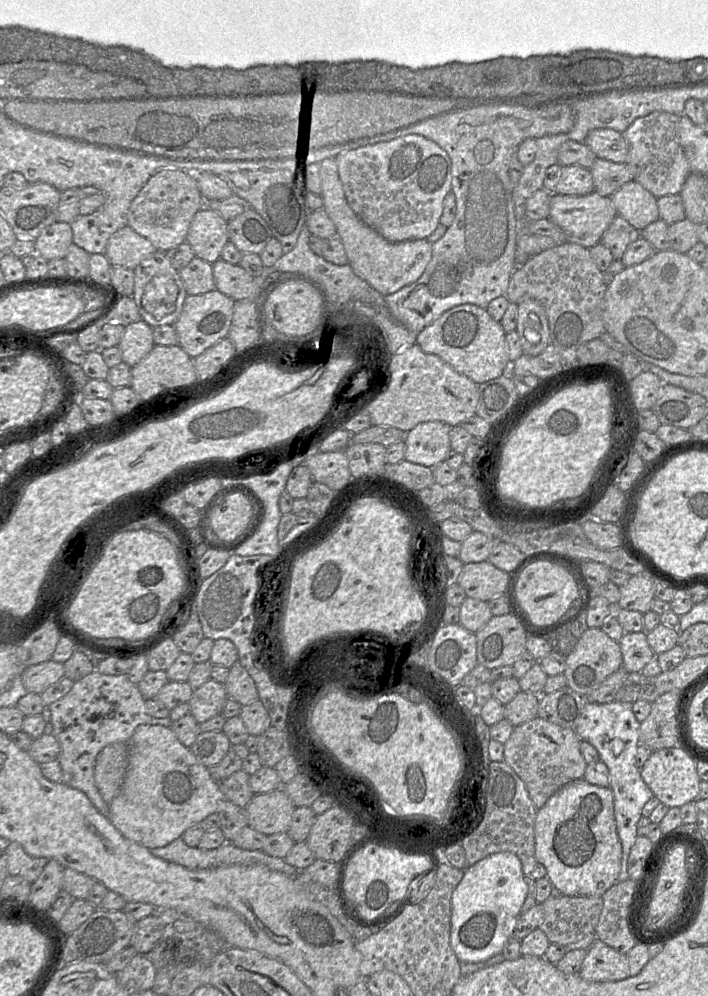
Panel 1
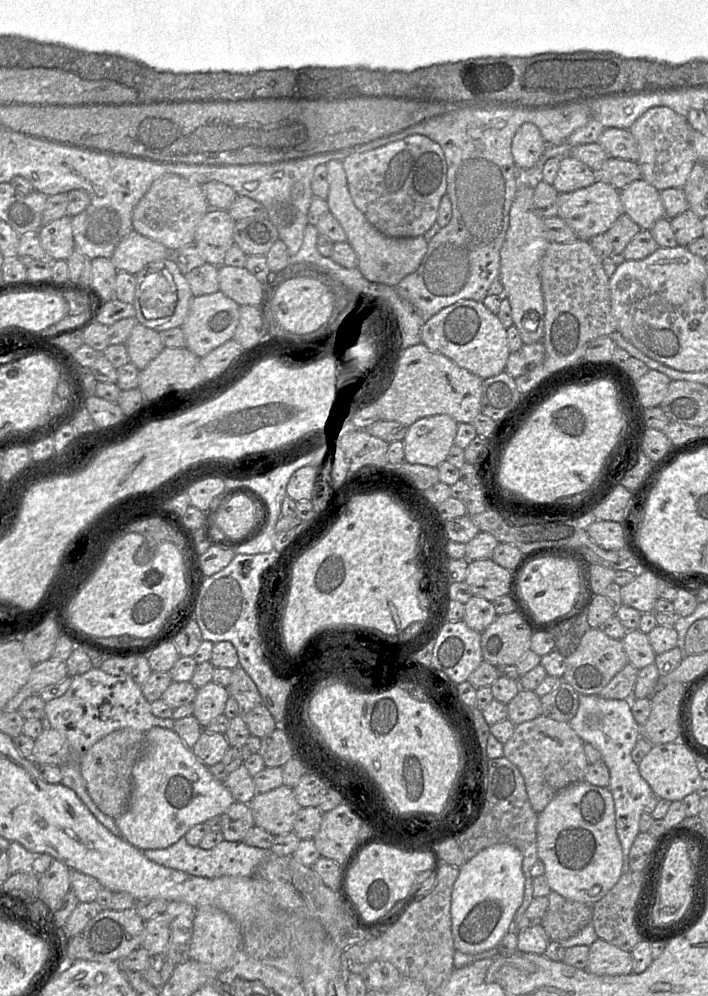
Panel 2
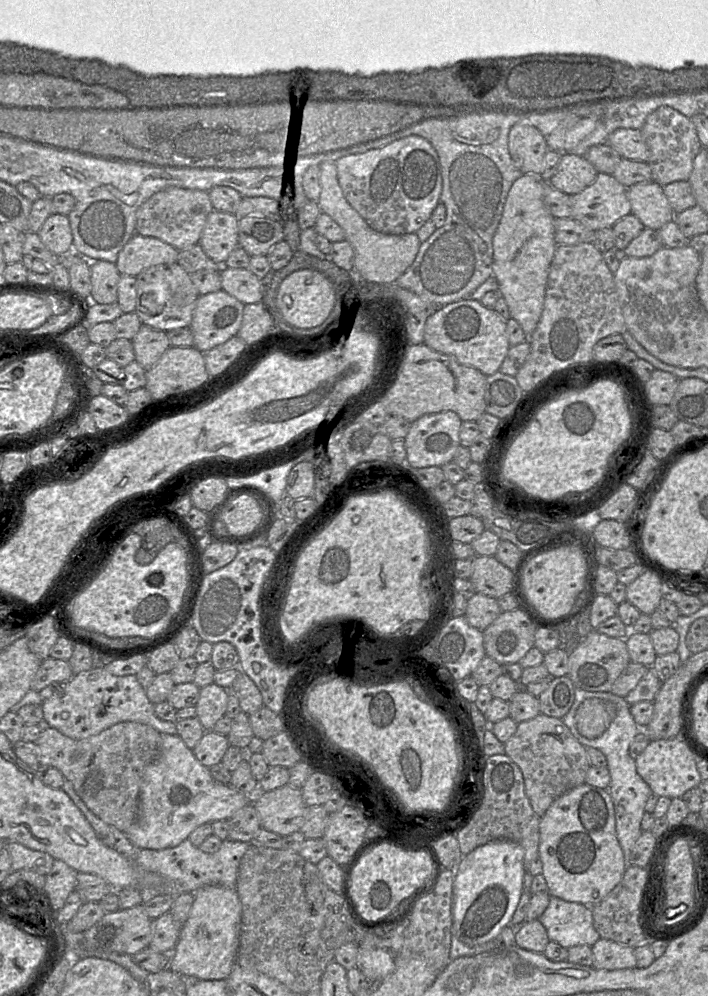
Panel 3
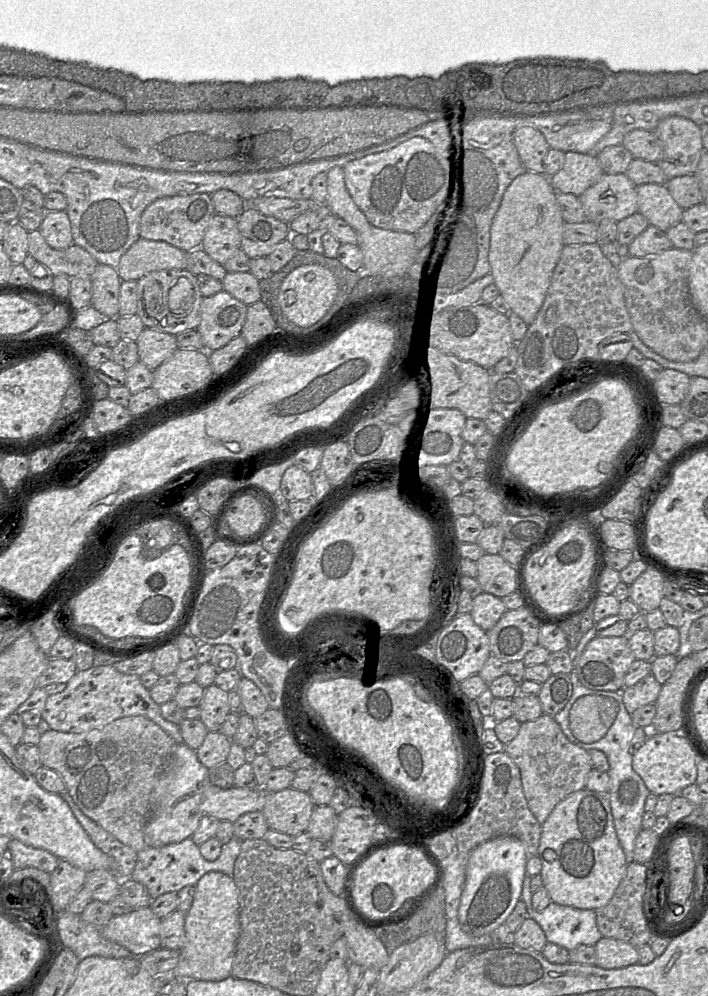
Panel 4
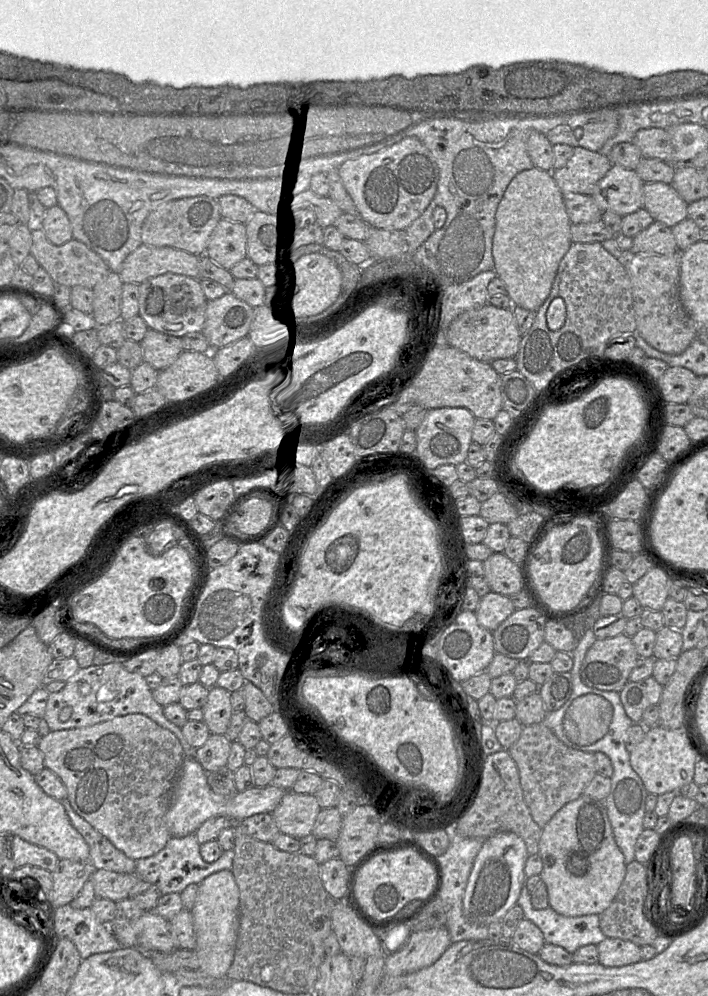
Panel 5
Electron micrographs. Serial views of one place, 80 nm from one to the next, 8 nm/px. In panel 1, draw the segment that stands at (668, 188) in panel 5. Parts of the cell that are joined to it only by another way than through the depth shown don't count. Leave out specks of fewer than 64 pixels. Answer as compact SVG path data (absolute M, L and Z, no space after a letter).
M635 180L623 184L610 198L617 214L639 231L660 219L657 197Z

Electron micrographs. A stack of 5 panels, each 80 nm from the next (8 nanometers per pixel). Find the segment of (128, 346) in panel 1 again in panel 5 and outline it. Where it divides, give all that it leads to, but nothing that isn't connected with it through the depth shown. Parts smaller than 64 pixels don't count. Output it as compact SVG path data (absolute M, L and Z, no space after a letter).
M148 329L140 342L143 361L160 371L173 363L183 351L182 337Z

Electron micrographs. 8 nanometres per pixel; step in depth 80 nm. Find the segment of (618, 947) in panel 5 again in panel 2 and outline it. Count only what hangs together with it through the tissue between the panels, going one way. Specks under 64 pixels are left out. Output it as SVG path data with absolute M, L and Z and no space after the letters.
M598 937L589 946L589 958L586 969L596 975L633 973L631 952L622 950Z

